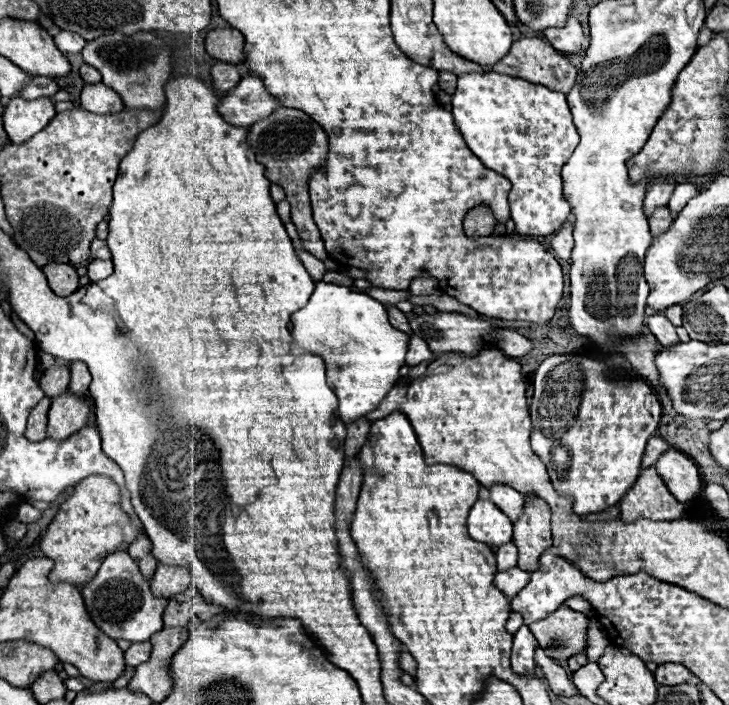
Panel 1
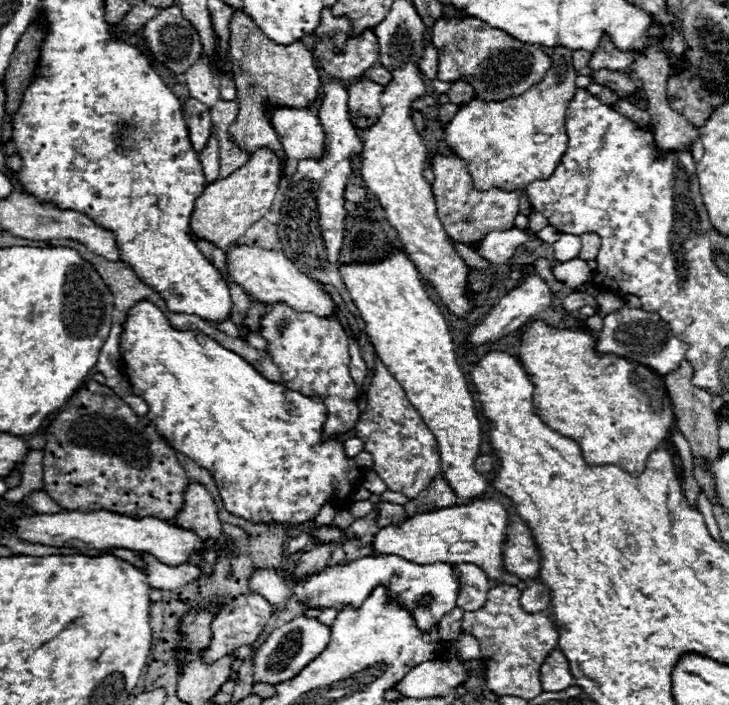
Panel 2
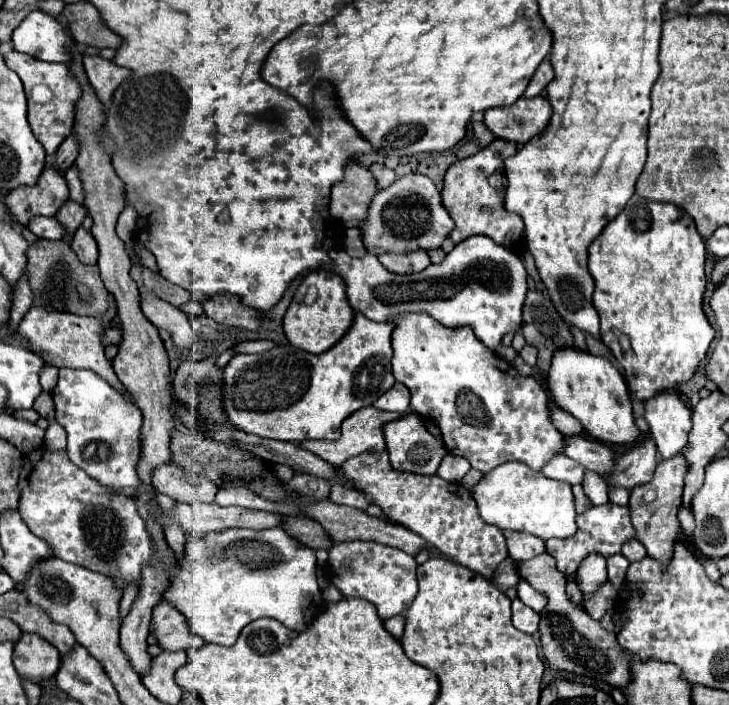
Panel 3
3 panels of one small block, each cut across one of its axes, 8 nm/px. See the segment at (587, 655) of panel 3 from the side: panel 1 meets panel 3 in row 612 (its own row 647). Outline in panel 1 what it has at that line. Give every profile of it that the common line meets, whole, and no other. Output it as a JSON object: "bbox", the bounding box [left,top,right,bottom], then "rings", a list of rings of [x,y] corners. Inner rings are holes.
{"bbox":[528,606,588,660],"rings":[[[560,606],[548,618],[528,626],[544,652],[554,660],[568,660],[578,652],[586,652],[588,616],[568,606]]]}

